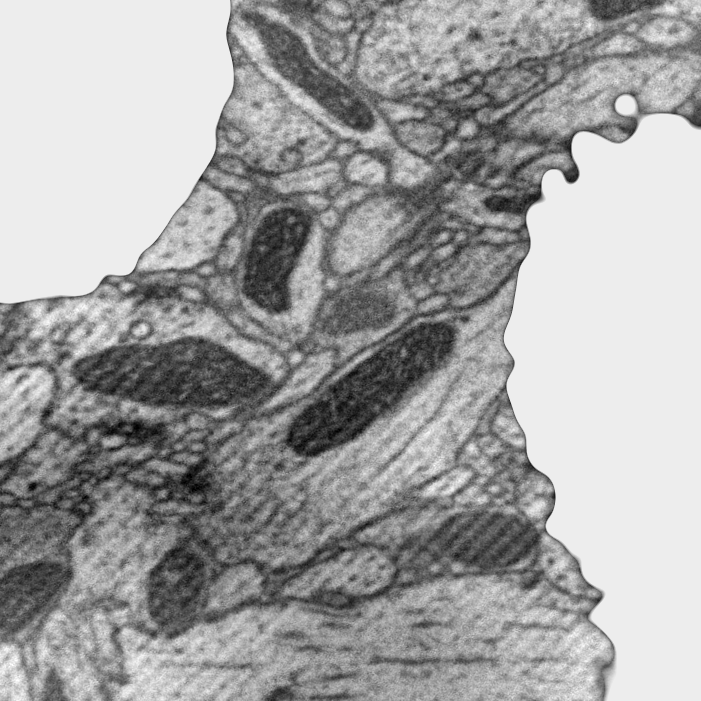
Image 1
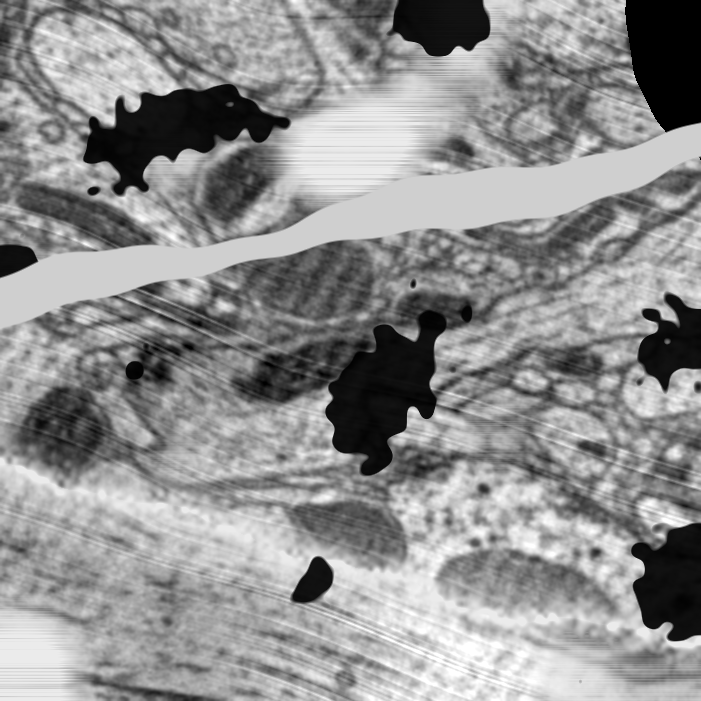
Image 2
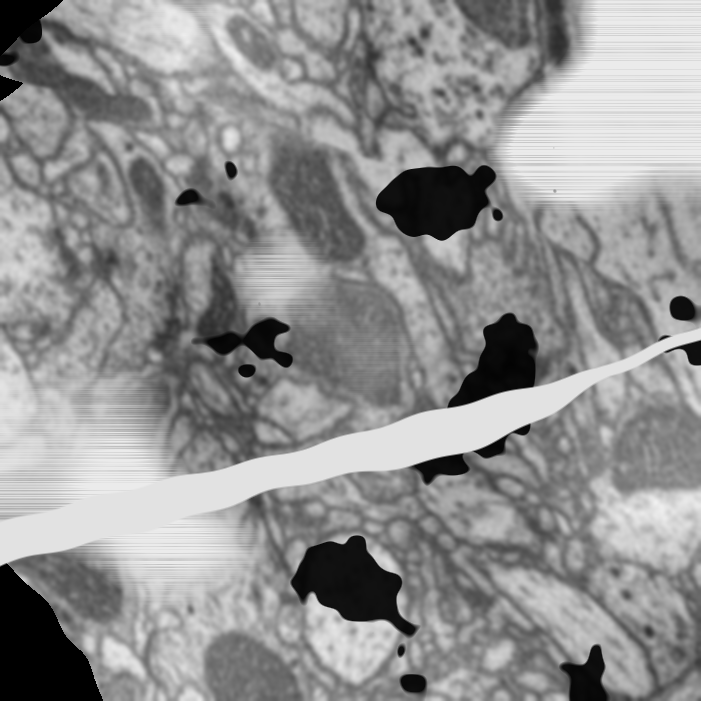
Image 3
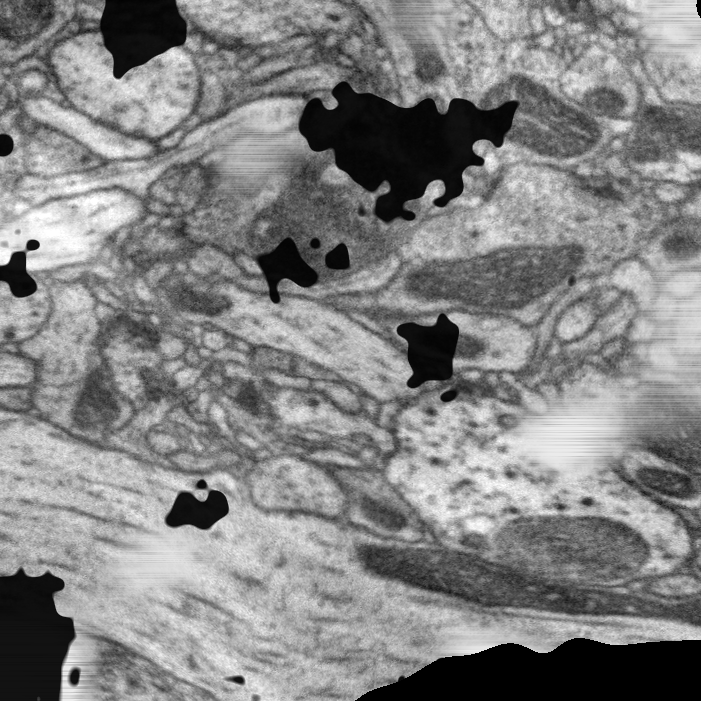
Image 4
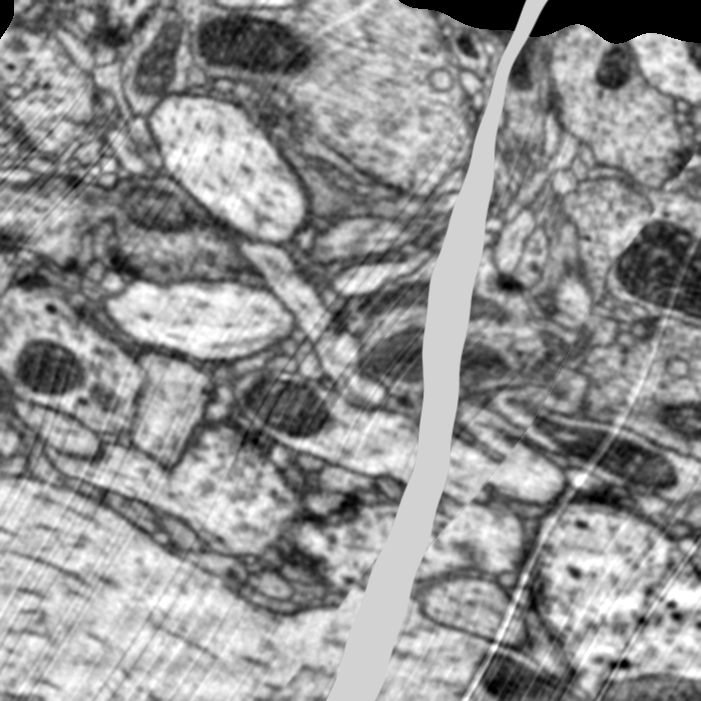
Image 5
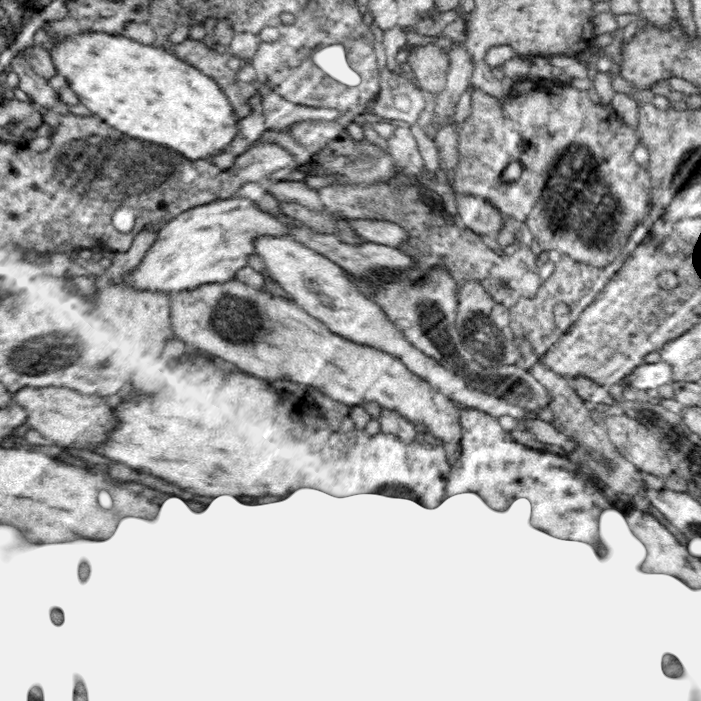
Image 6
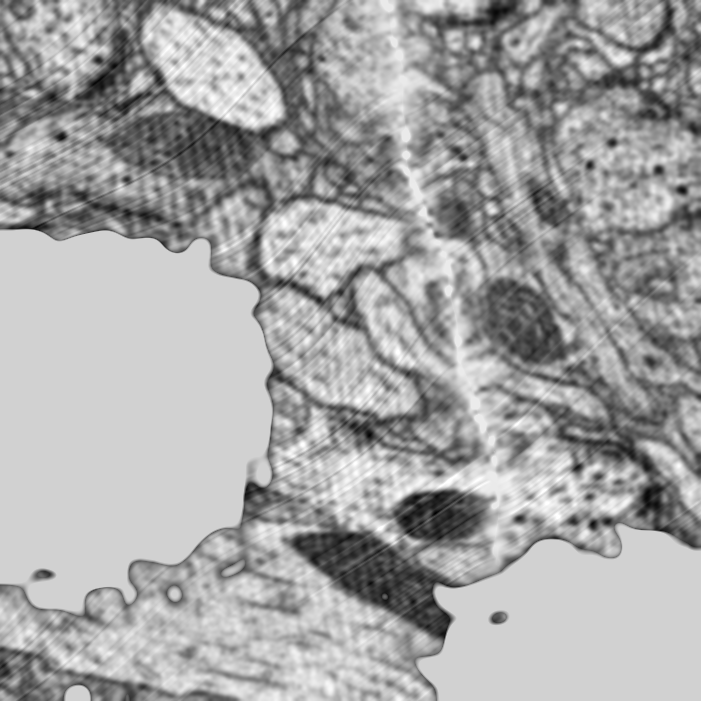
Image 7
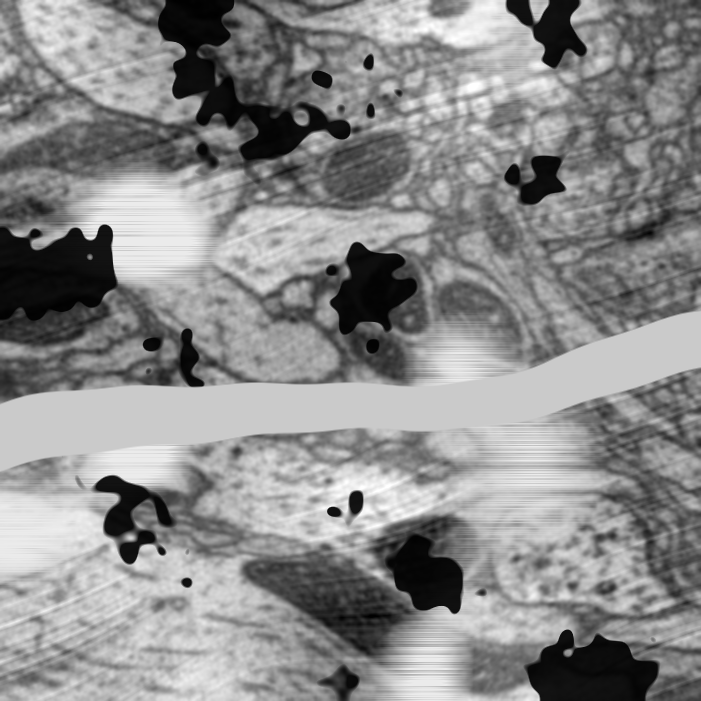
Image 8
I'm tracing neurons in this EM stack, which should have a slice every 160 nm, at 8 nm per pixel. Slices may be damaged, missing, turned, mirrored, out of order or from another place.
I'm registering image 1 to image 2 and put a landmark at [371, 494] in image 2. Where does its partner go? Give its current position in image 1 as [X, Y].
[485, 495]

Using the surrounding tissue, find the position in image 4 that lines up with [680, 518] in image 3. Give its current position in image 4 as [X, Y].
[43, 384]

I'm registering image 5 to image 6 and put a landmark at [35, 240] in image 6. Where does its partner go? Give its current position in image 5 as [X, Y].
[59, 250]

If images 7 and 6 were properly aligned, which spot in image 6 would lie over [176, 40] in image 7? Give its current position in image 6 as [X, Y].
[81, 51]

